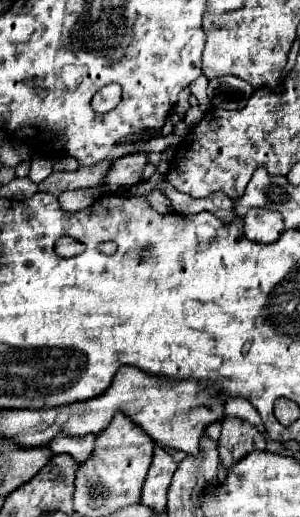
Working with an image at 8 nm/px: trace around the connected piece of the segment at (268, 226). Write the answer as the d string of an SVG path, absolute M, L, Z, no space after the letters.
M250 209L244 217L244 233L250 241L274 243L284 233L282 215L270 209Z

